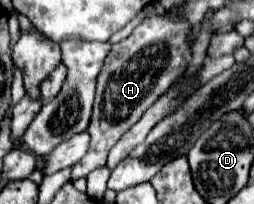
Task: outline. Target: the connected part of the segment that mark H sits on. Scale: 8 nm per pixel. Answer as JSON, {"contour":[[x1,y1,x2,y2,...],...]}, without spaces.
{"contour":[[153,16,141,22,131,36,113,44,105,64,97,76,97,96,93,104,91,122,87,134,91,136,87,154,71,168,69,182,85,178,95,168,105,166,107,154,115,142,143,116,143,112,163,96,171,82,175,82,191,62,191,48,187,44,187,34,191,26,183,18,171,20,167,16]]}

